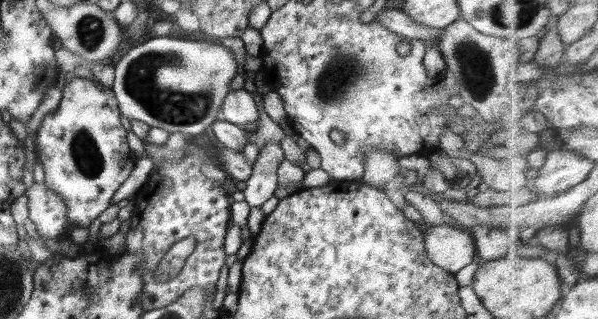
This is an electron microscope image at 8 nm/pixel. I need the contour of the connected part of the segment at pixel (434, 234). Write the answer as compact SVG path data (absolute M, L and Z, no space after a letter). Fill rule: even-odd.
M446 224L429 226L424 235L424 247L435 265L453 275L469 265L476 255L473 237Z

